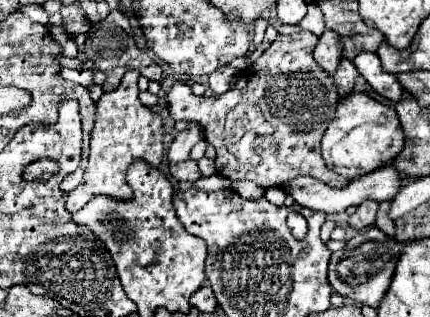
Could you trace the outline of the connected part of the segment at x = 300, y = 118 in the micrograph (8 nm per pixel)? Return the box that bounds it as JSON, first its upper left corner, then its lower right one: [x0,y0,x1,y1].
[167,33,348,187]

